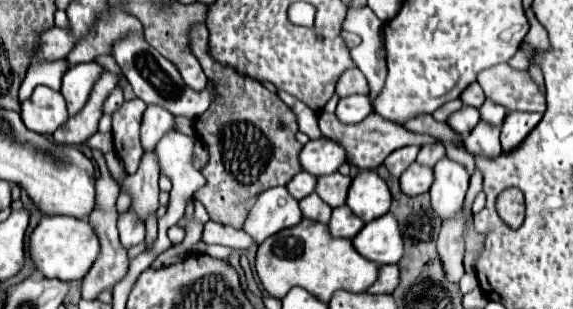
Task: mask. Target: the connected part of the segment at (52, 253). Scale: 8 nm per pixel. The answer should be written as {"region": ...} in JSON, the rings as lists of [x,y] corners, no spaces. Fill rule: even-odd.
{"region":[[[52,215],[52,217],[42,217],[38,227],[34,229],[30,237],[30,255],[38,271],[42,271],[46,277],[74,281],[74,279],[84,279],[88,275],[90,267],[100,255],[100,241],[88,219]]]}

